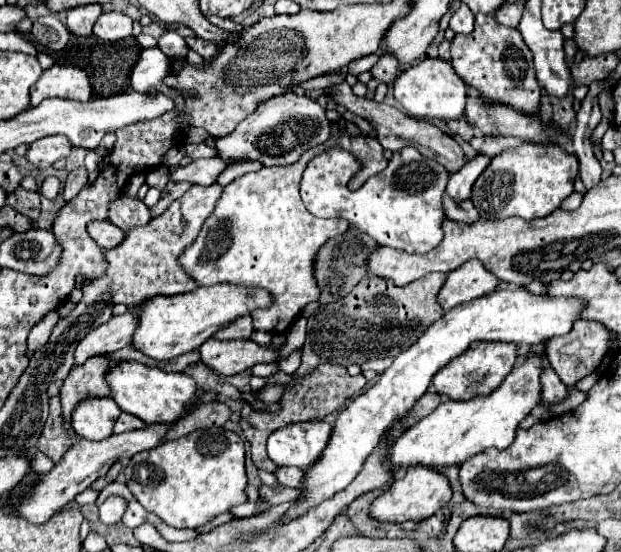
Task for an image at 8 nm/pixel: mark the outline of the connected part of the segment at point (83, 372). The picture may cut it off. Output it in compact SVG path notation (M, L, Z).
M95 356L87 360L83 366L75 366L61 386L61 404L65 426L71 428L71 412L75 406L89 396L109 396L109 386L105 380L105 372L113 366L105 356Z

